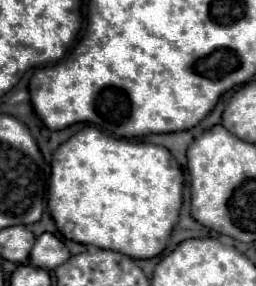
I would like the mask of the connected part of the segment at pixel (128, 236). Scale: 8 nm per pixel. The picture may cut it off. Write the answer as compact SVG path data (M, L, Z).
M84 127L62 143L52 155L48 209L58 231L76 243L112 249L132 259L150 259L164 251L180 217L184 175L166 147L128 139L116 139L96 127Z

